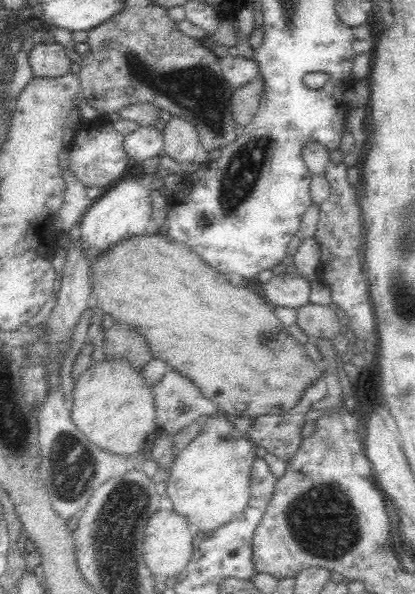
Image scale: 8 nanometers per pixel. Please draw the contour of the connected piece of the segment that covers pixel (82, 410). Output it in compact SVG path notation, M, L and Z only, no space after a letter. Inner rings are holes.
M127 359L102 360L93 363L81 373L72 392L73 401L69 406L71 422L79 429L93 445L109 453L121 457L132 457L142 450L149 448L156 438L155 434L159 427L155 422L155 405L153 405L153 393L145 383L141 372L135 371Z

